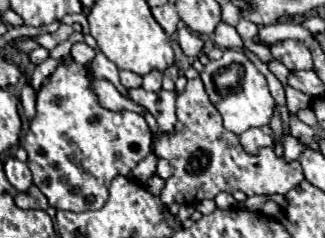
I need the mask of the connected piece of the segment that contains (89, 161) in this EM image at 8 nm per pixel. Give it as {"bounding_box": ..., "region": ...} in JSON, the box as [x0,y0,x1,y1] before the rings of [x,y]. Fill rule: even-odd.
{"bounding_box":[24,57,152,213],"region":[[[64,57],[62,61],[64,61],[64,65],[60,65],[60,67],[52,73],[50,83],[44,85],[44,87],[40,89],[38,97],[36,97],[36,115],[34,115],[34,119],[32,119],[32,123],[30,123],[30,129],[28,129],[26,137],[24,137],[24,149],[26,149],[26,153],[28,153],[28,167],[30,167],[30,171],[32,171],[34,185],[46,195],[48,203],[50,203],[54,209],[66,209],[66,211],[82,213],[82,211],[90,211],[90,209],[100,209],[100,207],[108,201],[110,181],[112,181],[116,175],[130,175],[130,171],[148,155],[150,143],[152,143],[152,133],[150,133],[150,129],[148,129],[148,125],[146,125],[146,121],[144,121],[142,115],[136,115],[136,113],[132,113],[132,111],[118,111],[118,113],[114,113],[114,111],[104,111],[104,107],[100,107],[100,105],[96,103],[96,95],[92,95],[92,91],[90,91],[90,87],[88,87],[88,83],[90,83],[90,79],[92,79],[92,71],[88,69],[88,65],[74,63],[70,57]]]}

